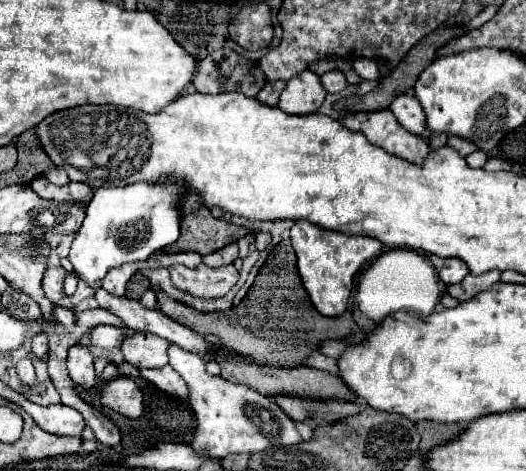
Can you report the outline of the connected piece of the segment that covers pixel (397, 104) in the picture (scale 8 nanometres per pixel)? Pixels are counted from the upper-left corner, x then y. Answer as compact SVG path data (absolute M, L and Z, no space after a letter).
M399 95L391 107L393 115L397 117L397 121L411 133L415 135L423 135L425 131L425 115L421 111L421 105L417 103L417 99L413 95Z

